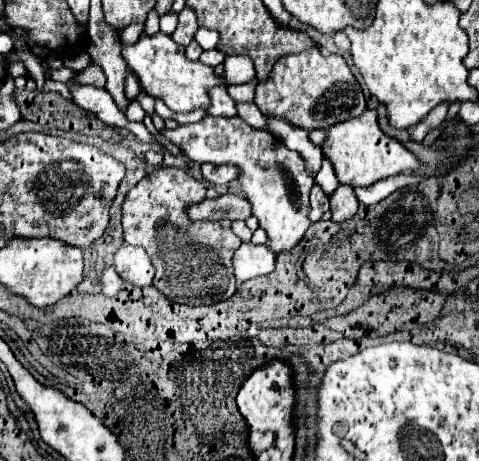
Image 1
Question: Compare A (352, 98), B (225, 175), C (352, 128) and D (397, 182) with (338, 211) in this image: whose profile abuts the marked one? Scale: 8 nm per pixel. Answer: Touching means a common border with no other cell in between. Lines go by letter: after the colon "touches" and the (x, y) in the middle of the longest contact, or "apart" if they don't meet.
A: apart
B: apart
C: touches (348, 185)
D: touches (356, 197)

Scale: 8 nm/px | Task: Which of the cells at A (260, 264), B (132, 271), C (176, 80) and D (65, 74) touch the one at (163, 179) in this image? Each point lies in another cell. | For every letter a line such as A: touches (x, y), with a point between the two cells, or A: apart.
A: touches (232, 265)
B: touches (147, 255)
C: apart
D: apart

